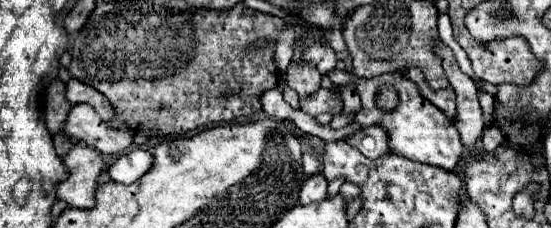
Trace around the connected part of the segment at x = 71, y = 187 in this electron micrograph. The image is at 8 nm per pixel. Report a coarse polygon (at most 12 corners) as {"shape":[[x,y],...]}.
{"shape":[[76,145],[64,157],[70,177],[58,199],[94,207],[98,177],[106,167],[92,147]]}

